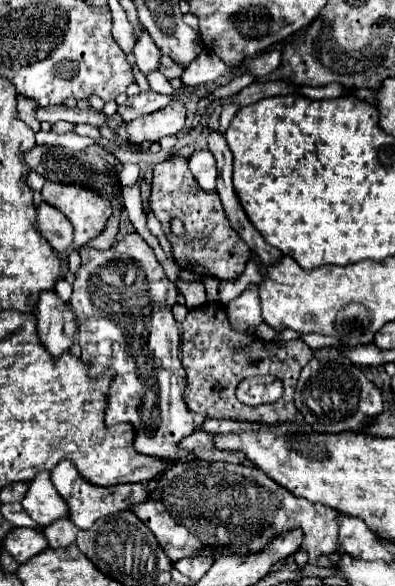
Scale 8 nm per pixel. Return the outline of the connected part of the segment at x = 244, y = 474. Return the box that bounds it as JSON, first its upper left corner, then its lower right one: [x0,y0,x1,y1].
[132,458,340,566]

